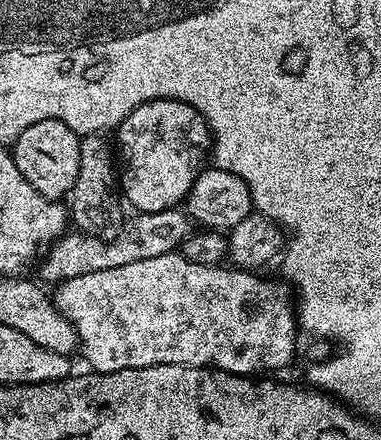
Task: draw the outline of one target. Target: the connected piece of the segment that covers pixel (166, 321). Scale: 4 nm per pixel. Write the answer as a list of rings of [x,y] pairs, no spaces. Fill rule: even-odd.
[[[175,251],[166,253],[162,257],[150,257],[146,261],[133,261],[131,265],[118,265],[118,269],[98,269],[92,273],[82,273],[76,277],[70,277],[64,280],[55,288],[54,291],[54,302],[56,308],[60,310],[70,321],[70,325],[76,331],[76,338],[78,340],[78,351],[79,354],[84,354],[84,359],[89,363],[91,370],[96,373],[114,373],[118,369],[138,369],[139,367],[149,367],[150,365],[180,365],[182,367],[213,367],[217,371],[229,371],[232,375],[247,375],[249,377],[260,377],[265,373],[276,373],[272,371],[280,371],[292,358],[296,355],[296,331],[298,332],[298,315],[294,310],[294,299],[290,294],[289,288],[285,286],[283,282],[271,283],[268,279],[259,279],[259,274],[251,271],[242,271],[239,269],[229,269],[224,265],[217,265],[211,267],[210,265],[202,265],[201,263],[195,263],[194,261],[186,261],[186,257]]]

